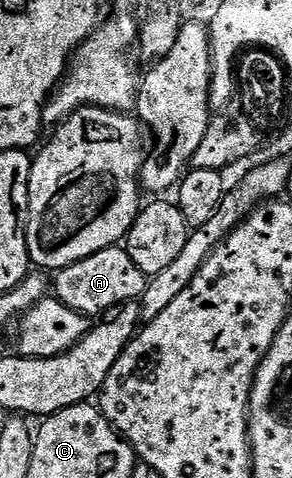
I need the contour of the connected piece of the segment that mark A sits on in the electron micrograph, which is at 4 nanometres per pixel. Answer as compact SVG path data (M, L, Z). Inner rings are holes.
M111 247L104 251L96 251L96 255L88 255L88 259L80 259L72 263L67 269L57 270L52 289L58 300L72 307L77 313L95 315L105 309L117 310L128 301L138 301L142 292L146 290L147 274L132 263L125 248Z

